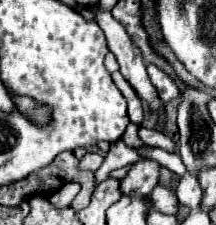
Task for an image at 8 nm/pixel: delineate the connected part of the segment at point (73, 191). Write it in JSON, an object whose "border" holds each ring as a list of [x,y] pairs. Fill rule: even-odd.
{"border":[[[75,182],[64,184],[59,190],[60,200],[62,205],[54,205],[56,208],[64,208],[70,206],[74,197],[78,194],[80,185]]]}

